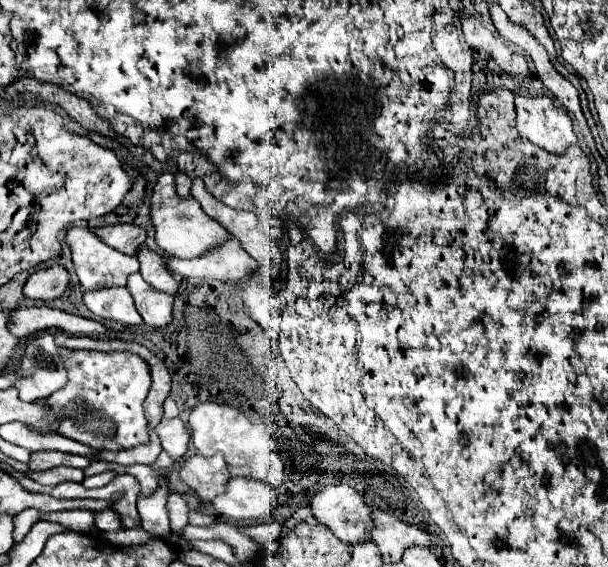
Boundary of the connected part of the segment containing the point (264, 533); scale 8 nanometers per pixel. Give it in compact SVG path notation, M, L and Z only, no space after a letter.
M271 521L271 523L263 523L263 525L255 525L255 527L243 527L241 531L259 543L273 543L281 537L281 523Z

